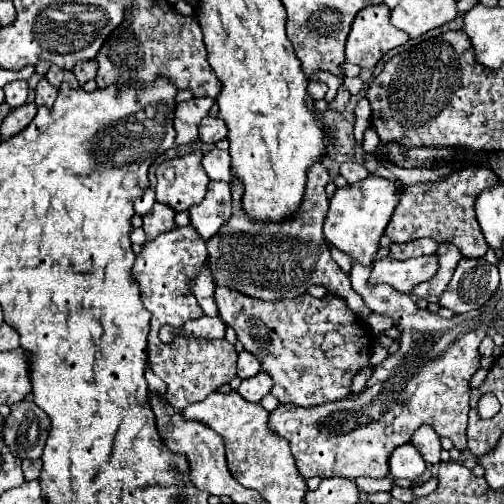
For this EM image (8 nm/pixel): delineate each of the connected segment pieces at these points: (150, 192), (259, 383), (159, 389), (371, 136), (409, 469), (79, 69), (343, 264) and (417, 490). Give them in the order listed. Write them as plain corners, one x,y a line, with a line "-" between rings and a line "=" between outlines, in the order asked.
146,189
146,193
134,201
136,213
138,213
138,215
146,215
146,213
152,209
154,201
156,201
156,199
154,199
154,189
=
260,371
258,375
244,379
242,385
238,387
238,393
250,403
260,403
260,399
264,395
268,395
270,389
272,389
272,377
268,377
268,373
264,373
264,371
=
147,359
146,369
145,369
145,378
148,384
148,390
149,392
160,393
162,397
164,397
164,394
166,392
166,384
158,377
156,376
151,367
150,367
150,361
=
368,127
366,133
364,133
364,145
362,145
362,149
370,155
370,153
374,153
374,149
376,149
378,143
380,143
380,137
378,137
376,129
374,127
=
404,443
400,447
396,447
390,455
390,475
392,477
404,477
404,479
418,479
424,469
426,469
426,461
422,459
422,455
414,449
414,445
=
80,61
80,65
74,65
72,73
76,75
76,79
80,81
80,85
84,85
88,79
96,77
96,61
=
328,245
328,249
331,257
334,259
334,261
336,261
342,271
349,273
351,269
351,258
348,257
344,251
340,251
338,247
334,247
334,245
=
433,476
428,481
422,483
421,485
412,486
412,491
416,497
426,496
437,489
438,483
439,483
438,479

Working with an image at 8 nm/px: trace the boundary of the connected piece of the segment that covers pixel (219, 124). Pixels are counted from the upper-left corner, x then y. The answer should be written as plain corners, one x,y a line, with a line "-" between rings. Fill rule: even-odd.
204,117
204,121
200,123
200,141
206,145
216,145
226,137
226,133
226,125
218,117

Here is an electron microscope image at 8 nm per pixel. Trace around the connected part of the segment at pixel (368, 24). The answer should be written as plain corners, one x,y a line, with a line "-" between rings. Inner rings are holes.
380,3
362,9
348,33
346,61
358,67
374,69
382,55
398,45
404,45
410,37
390,23
390,9

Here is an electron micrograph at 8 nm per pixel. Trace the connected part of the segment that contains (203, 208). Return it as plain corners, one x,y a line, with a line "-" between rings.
210,181
204,201
192,207
188,213
192,227
206,241
212,239
218,233
220,225
224,225
224,221
228,221
228,217
232,215
230,185
226,181

